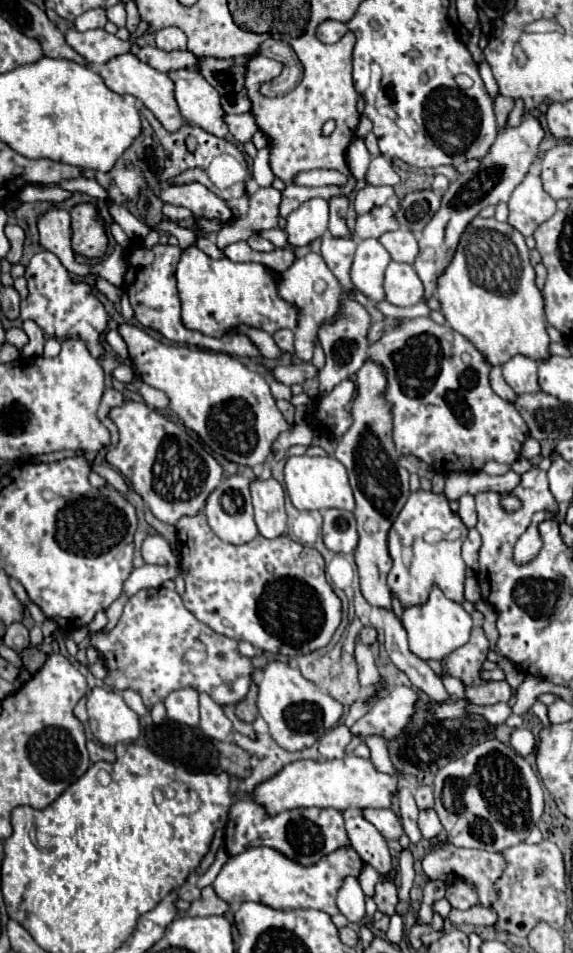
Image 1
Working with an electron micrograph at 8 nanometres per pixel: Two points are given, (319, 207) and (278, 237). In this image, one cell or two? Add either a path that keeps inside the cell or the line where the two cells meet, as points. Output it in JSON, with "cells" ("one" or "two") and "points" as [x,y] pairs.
{"cells":"two","points":[[285,229],[286,233],[288,234],[289,246]]}

